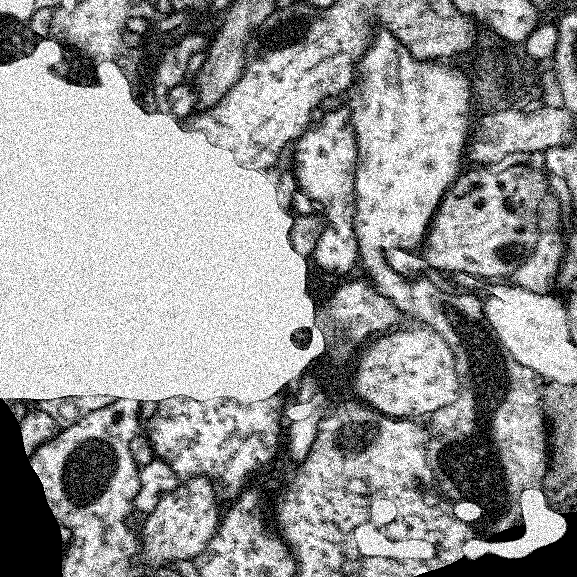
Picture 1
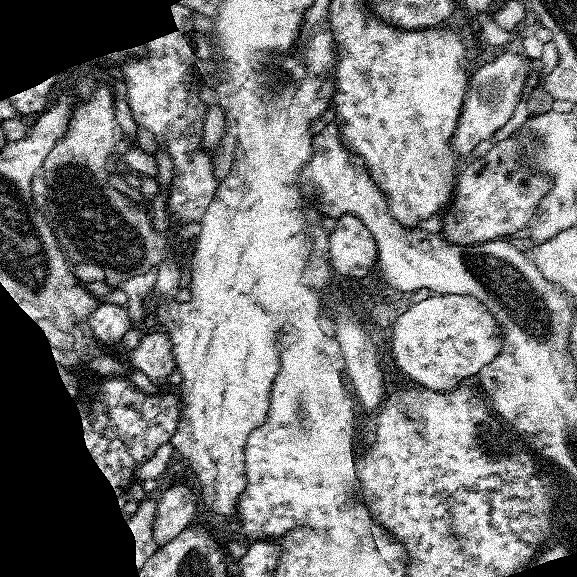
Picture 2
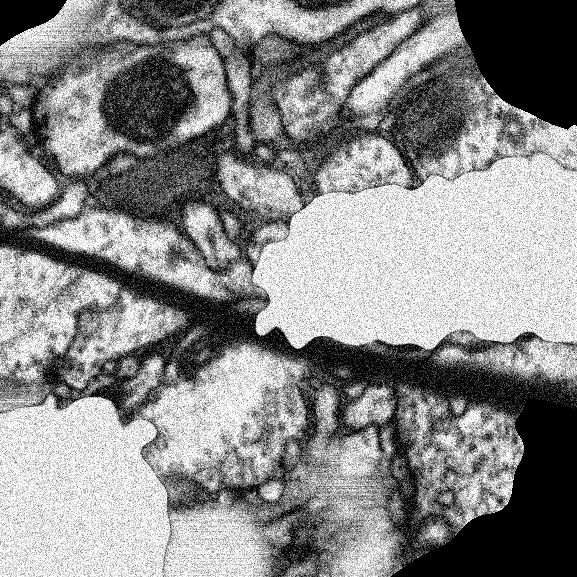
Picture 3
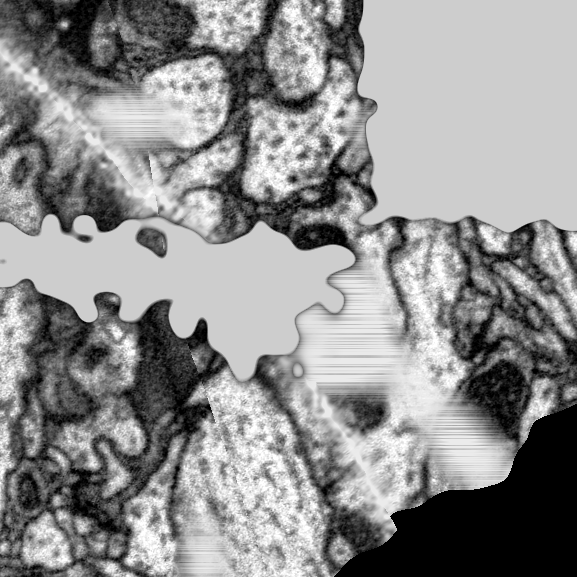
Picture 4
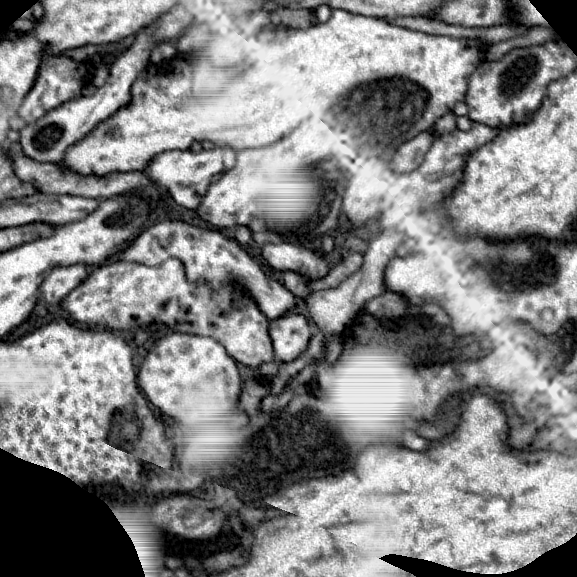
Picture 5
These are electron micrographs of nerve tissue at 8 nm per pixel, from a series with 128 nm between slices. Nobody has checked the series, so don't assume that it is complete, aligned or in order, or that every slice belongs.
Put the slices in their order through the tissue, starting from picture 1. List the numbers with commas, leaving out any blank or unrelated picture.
1, 2, 3, 4, 5

